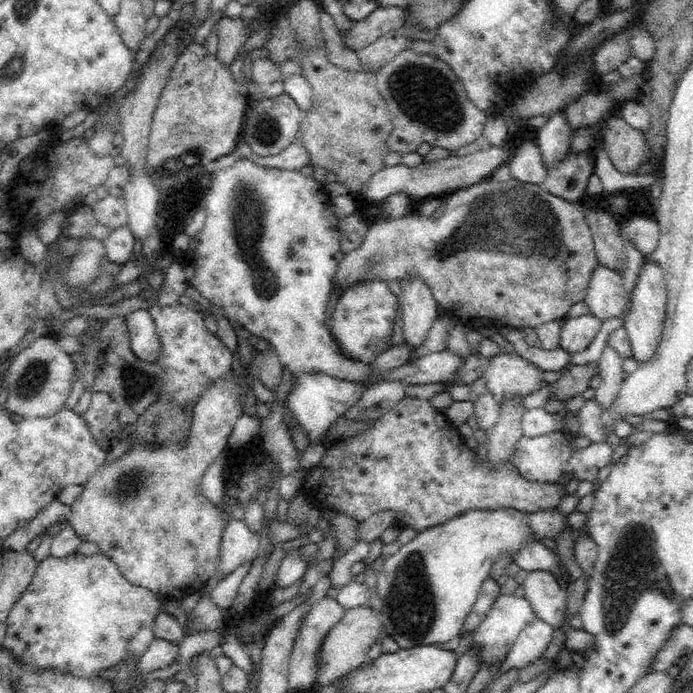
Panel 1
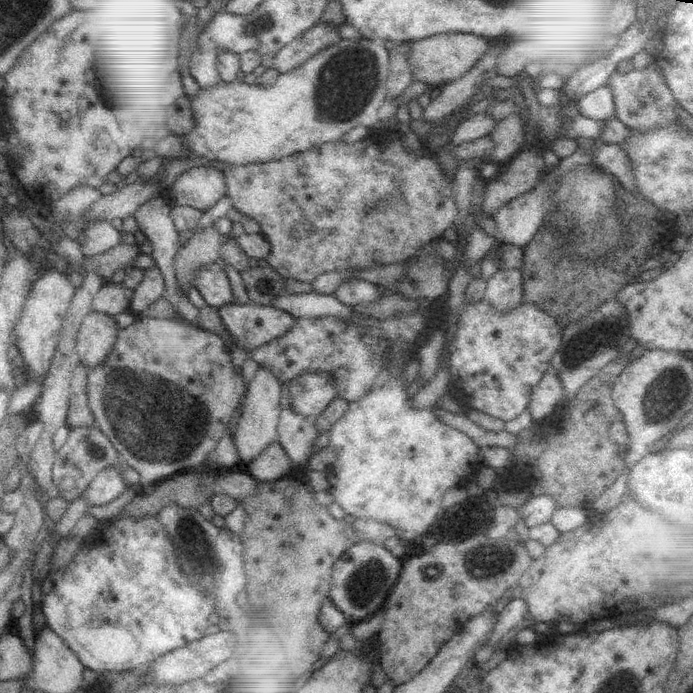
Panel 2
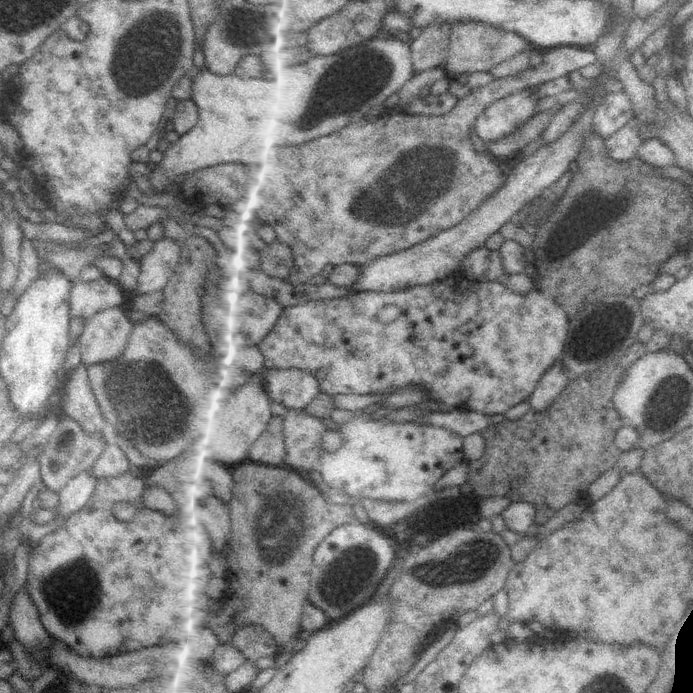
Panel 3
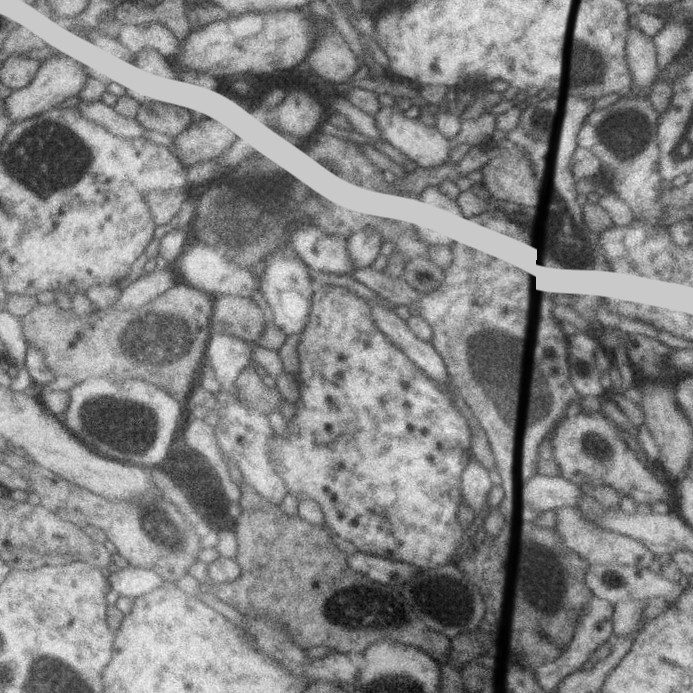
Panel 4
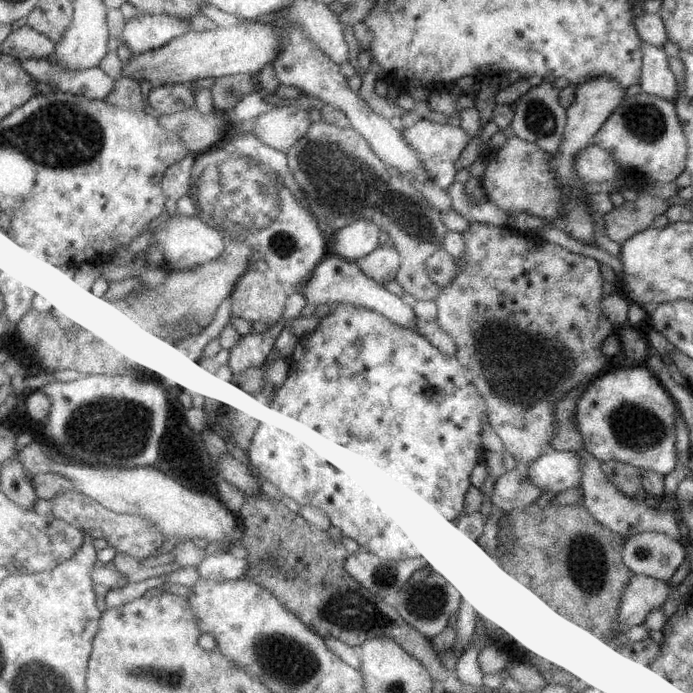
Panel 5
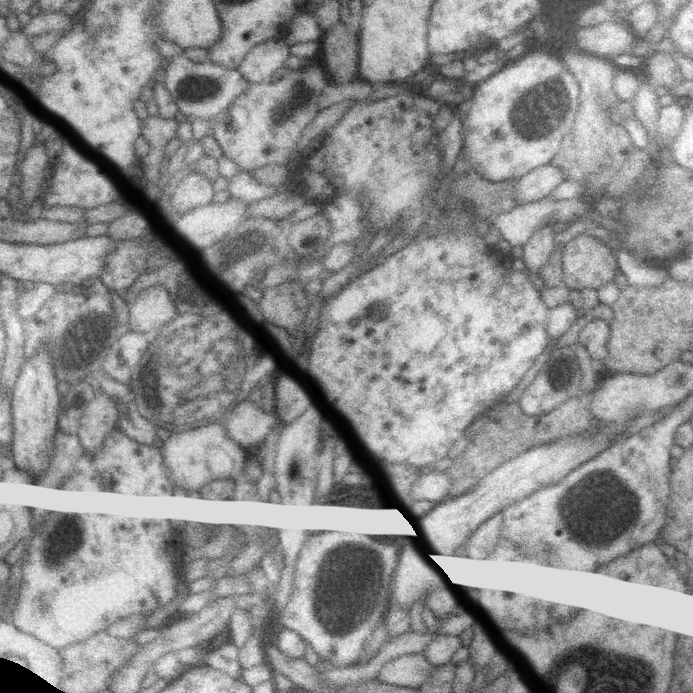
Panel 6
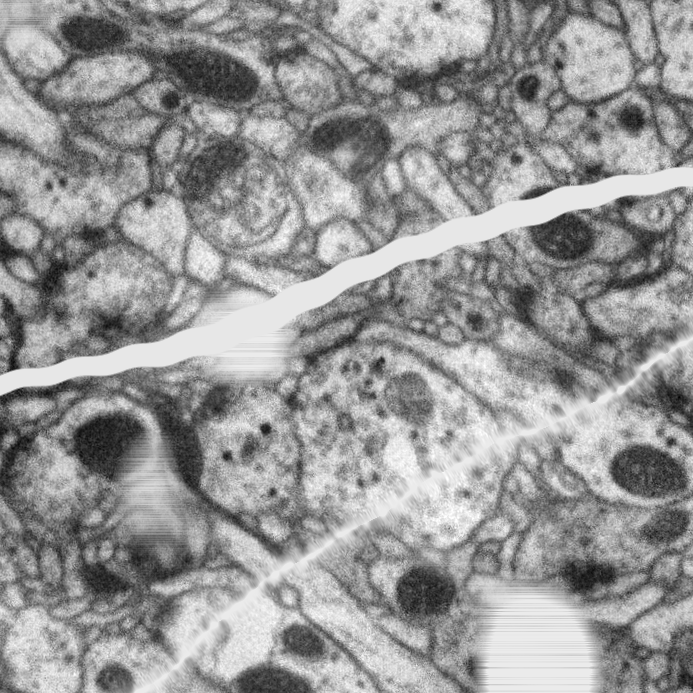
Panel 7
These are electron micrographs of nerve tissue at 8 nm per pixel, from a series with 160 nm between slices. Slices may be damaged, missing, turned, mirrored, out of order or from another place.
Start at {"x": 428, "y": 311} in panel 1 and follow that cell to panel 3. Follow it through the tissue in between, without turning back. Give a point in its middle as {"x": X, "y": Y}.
{"x": 246, "y": 416}

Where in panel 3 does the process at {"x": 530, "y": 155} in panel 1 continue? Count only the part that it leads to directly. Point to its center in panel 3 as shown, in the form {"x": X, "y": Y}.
{"x": 74, "y": 495}

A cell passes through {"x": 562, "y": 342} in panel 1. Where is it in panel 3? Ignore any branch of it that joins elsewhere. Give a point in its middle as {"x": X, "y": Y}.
{"x": 87, "y": 299}

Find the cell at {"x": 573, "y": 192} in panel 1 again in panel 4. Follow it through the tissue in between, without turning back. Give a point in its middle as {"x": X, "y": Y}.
{"x": 168, "y": 119}

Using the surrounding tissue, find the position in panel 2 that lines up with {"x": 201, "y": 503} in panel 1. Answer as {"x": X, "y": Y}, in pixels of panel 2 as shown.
{"x": 528, "y": 234}

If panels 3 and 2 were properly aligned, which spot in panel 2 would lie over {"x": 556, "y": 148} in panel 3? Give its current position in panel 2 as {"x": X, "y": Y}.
{"x": 542, "y": 142}

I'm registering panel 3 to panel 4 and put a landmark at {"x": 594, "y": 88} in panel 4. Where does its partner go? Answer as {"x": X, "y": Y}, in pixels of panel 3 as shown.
{"x": 179, "y": 40}

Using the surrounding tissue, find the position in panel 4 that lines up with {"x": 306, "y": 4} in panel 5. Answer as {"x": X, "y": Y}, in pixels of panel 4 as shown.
{"x": 308, "y": 4}

